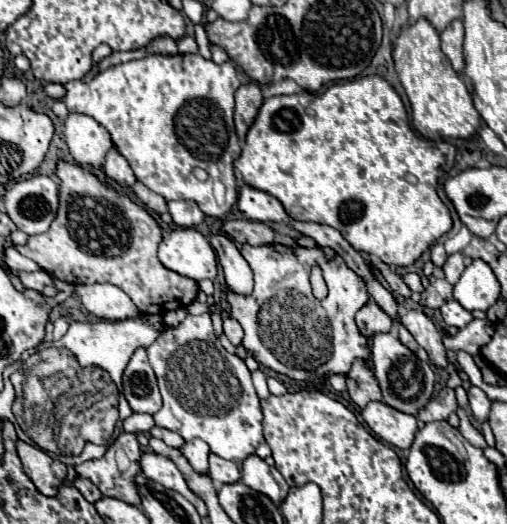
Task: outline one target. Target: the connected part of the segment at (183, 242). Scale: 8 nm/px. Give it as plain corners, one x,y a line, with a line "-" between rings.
174,229
168,237
162,239
158,247
158,259
166,269
194,281
214,281
218,275
214,249
196,229

